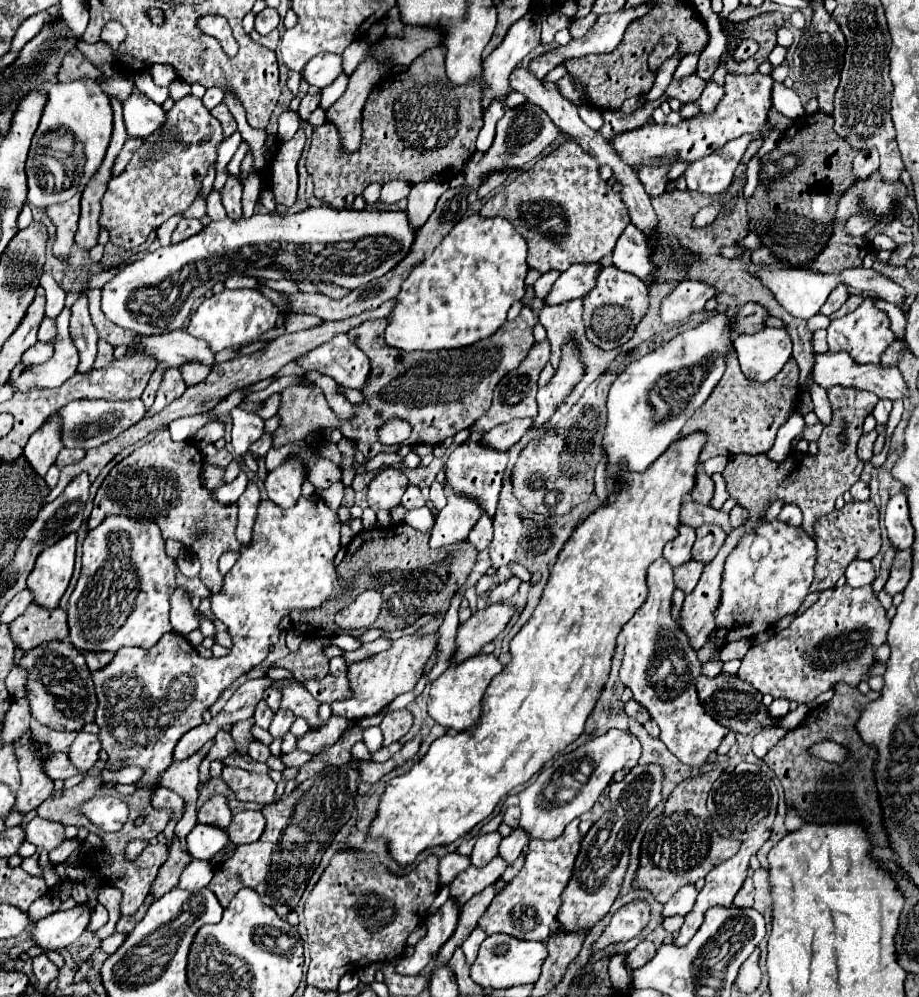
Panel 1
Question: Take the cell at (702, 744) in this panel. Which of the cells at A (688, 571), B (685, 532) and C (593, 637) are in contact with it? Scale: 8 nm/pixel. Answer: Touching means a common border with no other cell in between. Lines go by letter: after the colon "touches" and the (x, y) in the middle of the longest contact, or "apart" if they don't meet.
A: touches (672, 578)
B: touches (667, 562)
C: touches (647, 593)

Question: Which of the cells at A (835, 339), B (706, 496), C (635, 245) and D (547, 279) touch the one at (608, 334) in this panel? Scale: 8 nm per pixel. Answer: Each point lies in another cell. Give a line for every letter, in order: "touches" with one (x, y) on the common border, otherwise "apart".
A: apart
B: apart
C: touches (628, 272)
D: apart

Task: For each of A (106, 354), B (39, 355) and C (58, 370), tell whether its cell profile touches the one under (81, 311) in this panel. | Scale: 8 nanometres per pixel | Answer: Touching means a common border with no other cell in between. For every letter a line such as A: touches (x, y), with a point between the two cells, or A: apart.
A: touches (95, 355)
B: apart
C: touches (72, 340)

